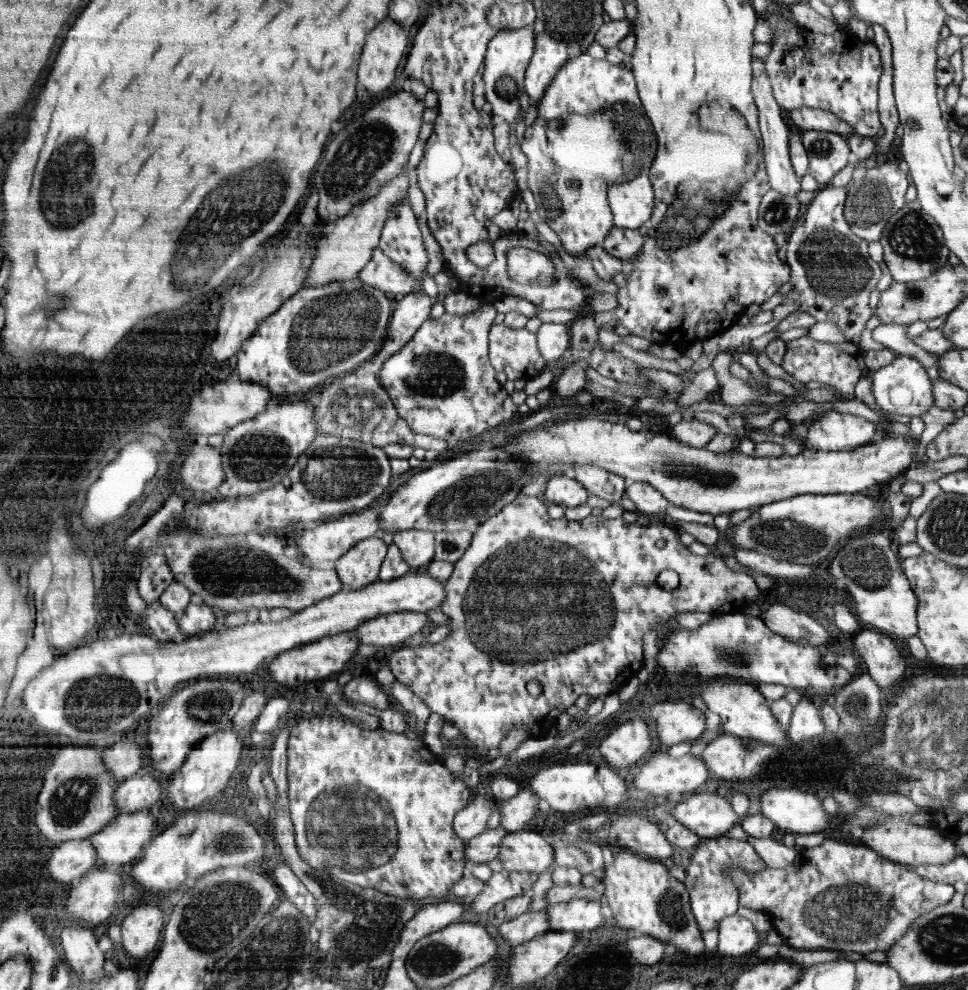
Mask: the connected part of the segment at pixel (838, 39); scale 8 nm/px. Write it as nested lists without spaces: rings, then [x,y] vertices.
[[[787,8],[770,9],[765,21],[774,33],[772,50],[763,60],[773,94],[781,108],[788,111],[808,107],[836,114],[852,126],[851,134],[877,137],[883,126],[877,112],[879,83],[884,73],[880,50],[869,40],[859,40],[851,27],[841,26],[832,34],[810,32],[792,22],[789,30],[778,30],[779,14],[792,19]]]

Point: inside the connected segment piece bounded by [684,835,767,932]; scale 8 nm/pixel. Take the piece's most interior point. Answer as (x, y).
(714, 896)

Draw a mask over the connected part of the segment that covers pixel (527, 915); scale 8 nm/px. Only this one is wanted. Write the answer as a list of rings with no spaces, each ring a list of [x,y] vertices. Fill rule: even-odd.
[[[546,910],[525,912],[517,918],[498,924],[497,927],[500,938],[515,947],[532,937],[548,932],[550,930],[550,916]]]

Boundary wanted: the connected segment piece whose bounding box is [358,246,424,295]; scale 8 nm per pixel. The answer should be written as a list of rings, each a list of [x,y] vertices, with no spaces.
[[[378,246],[372,251],[372,257],[358,276],[375,290],[394,292],[394,294],[417,294],[424,292],[420,283],[402,267],[384,254]]]

